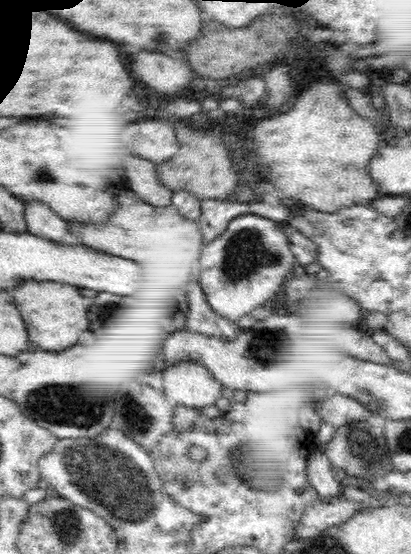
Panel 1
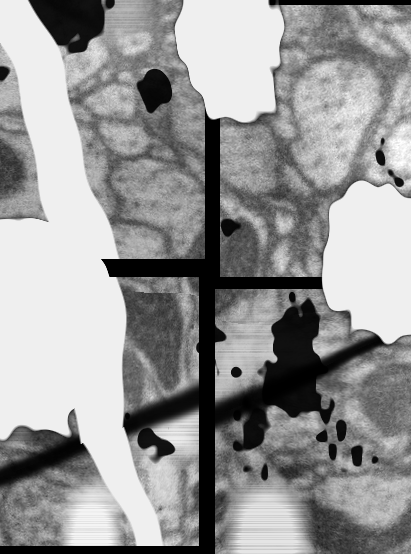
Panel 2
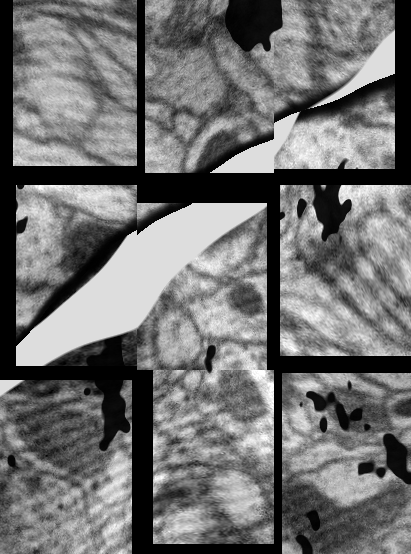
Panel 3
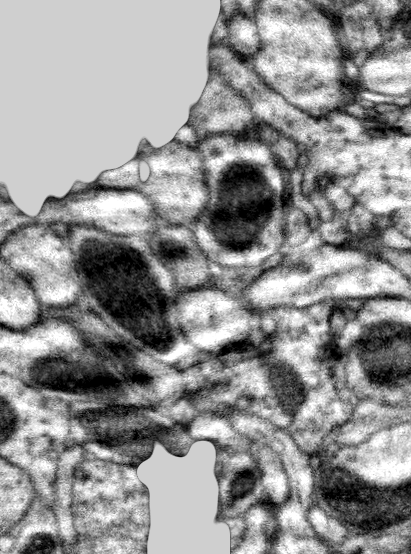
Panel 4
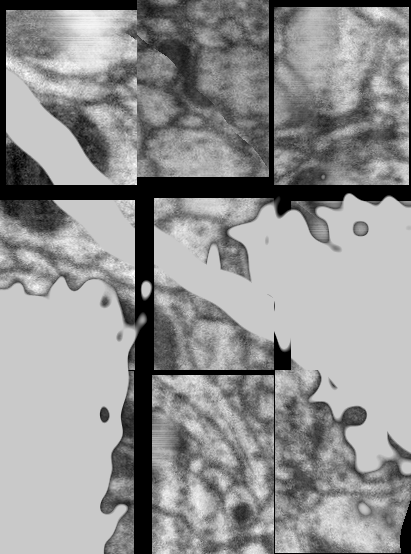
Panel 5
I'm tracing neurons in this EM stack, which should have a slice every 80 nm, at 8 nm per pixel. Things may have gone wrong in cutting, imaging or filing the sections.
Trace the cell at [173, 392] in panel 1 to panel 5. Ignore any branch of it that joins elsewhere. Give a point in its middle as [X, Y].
[216, 346]

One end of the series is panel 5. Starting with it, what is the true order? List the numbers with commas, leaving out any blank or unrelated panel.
5, 2, 4, 3, 1

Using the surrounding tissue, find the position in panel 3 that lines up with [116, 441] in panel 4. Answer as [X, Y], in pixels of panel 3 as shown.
[56, 449]

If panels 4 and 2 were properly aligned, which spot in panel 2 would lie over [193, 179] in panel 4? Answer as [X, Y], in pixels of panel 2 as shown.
[190, 213]

